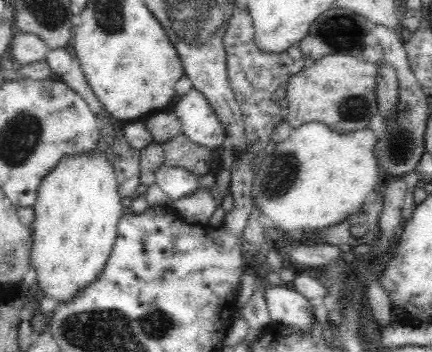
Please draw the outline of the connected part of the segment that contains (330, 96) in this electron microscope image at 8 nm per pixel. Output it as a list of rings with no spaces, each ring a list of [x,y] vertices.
[[[349,54],[324,55],[309,68],[303,68],[289,79],[286,96],[289,104],[287,123],[297,128],[317,121],[337,133],[365,129],[378,113],[377,72],[378,63],[369,63]]]

